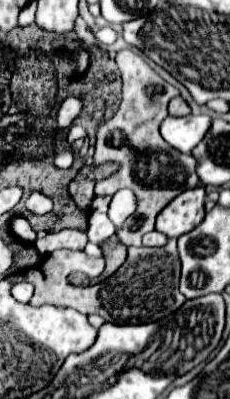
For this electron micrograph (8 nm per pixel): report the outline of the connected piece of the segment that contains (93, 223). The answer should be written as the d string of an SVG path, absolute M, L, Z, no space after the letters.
M90 212L90 218L88 218L88 240L94 242L94 244L100 244L104 240L108 240L112 234L116 232L114 224L110 222L110 218L104 214L104 212Z

